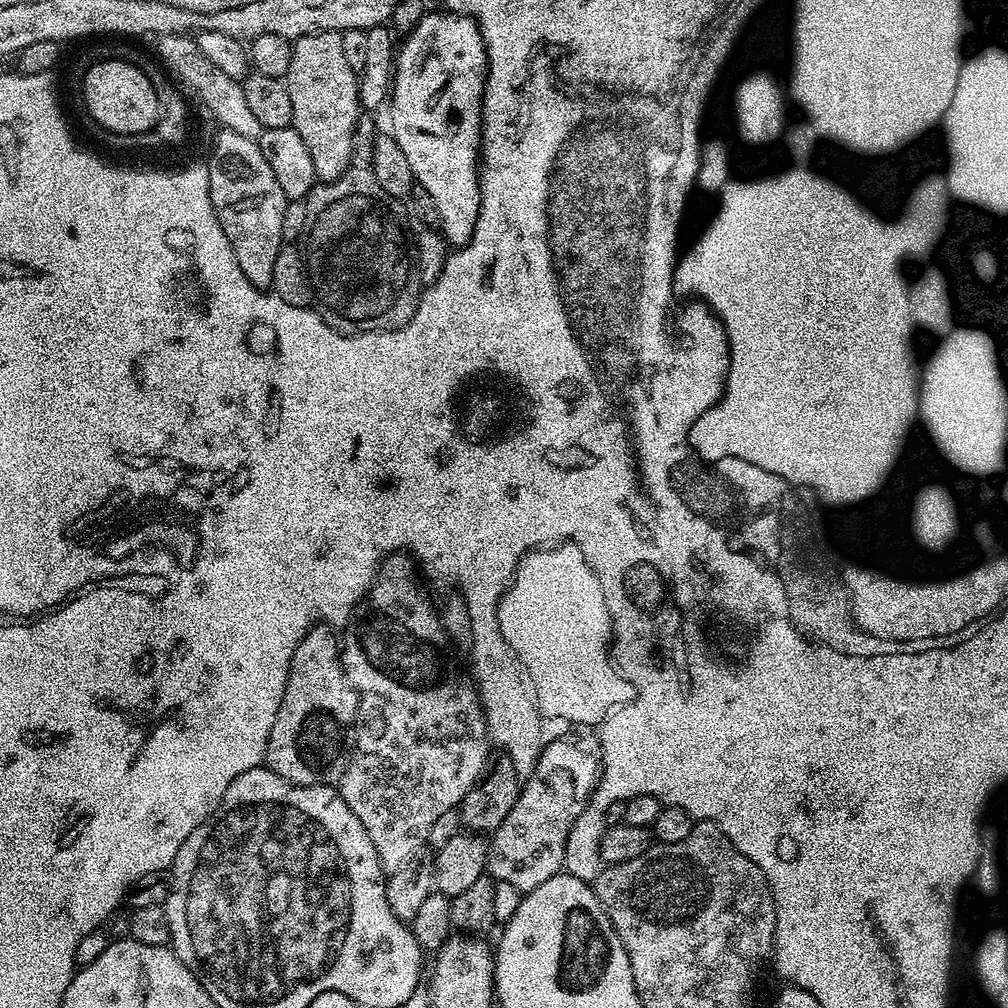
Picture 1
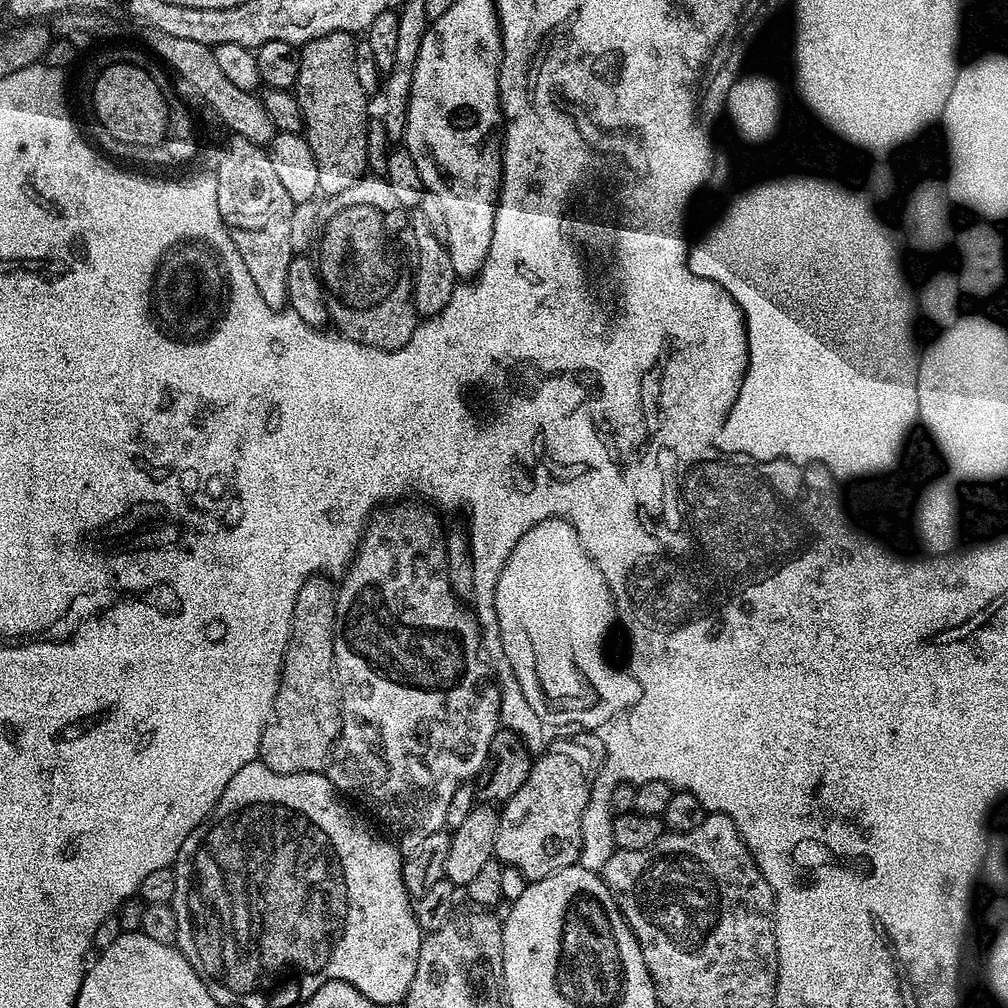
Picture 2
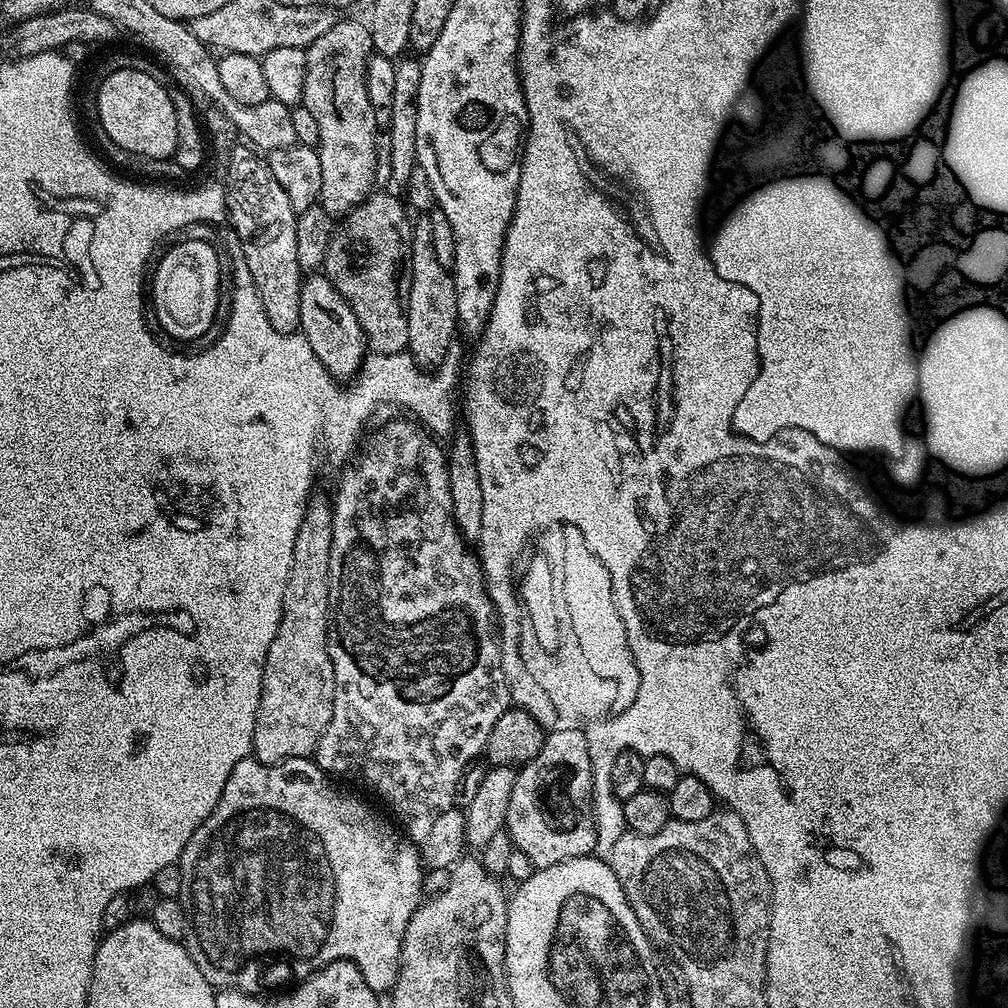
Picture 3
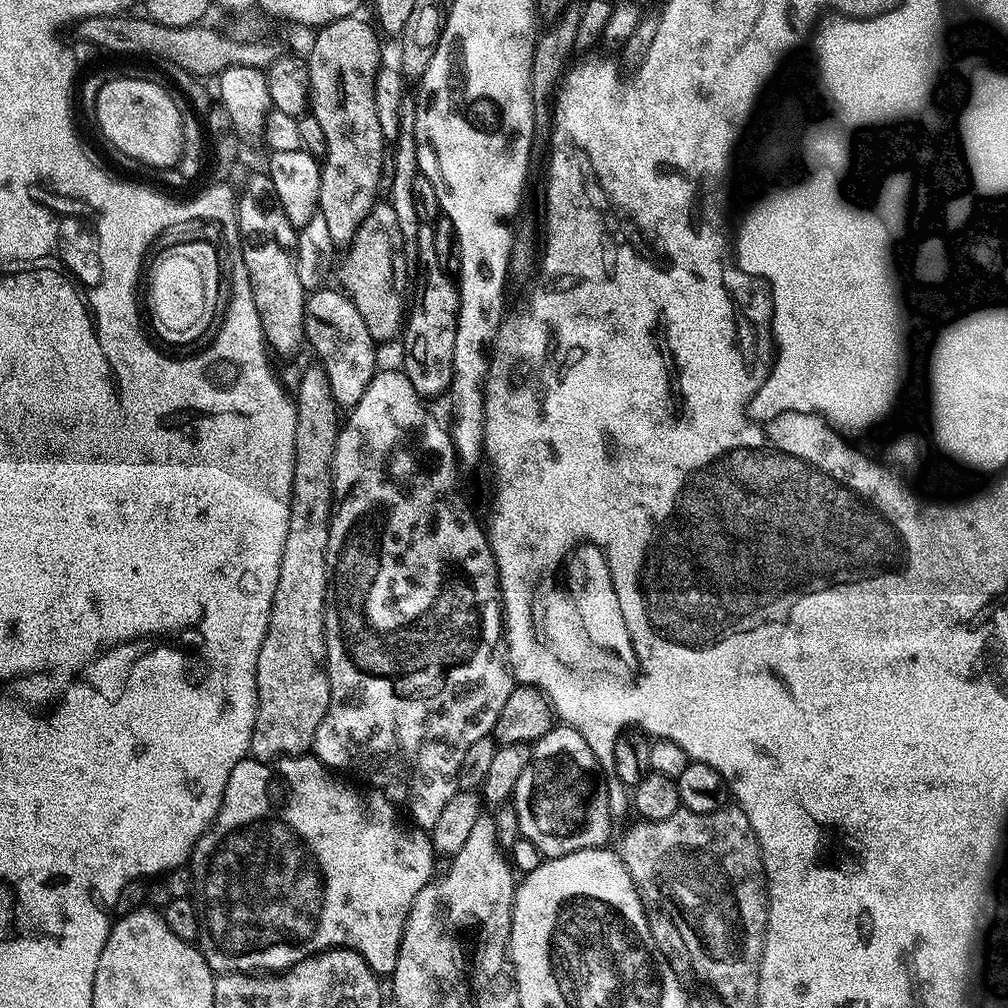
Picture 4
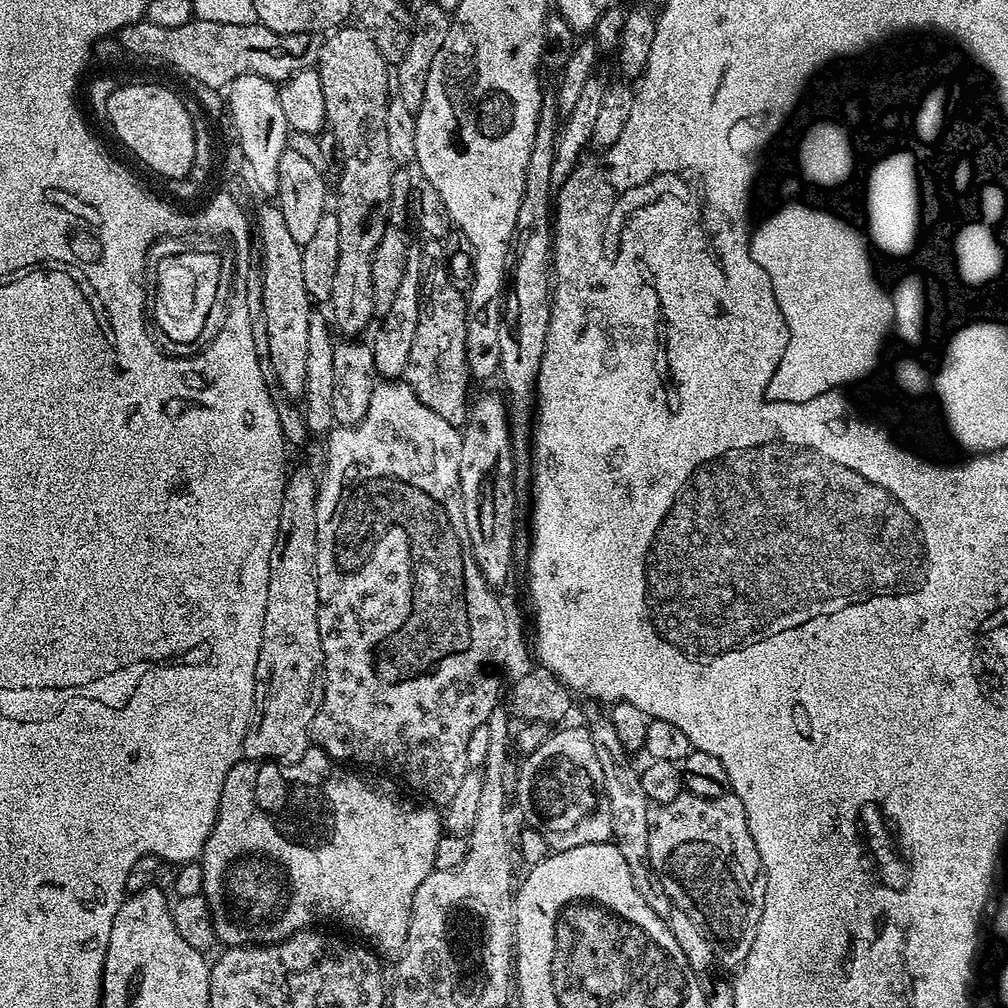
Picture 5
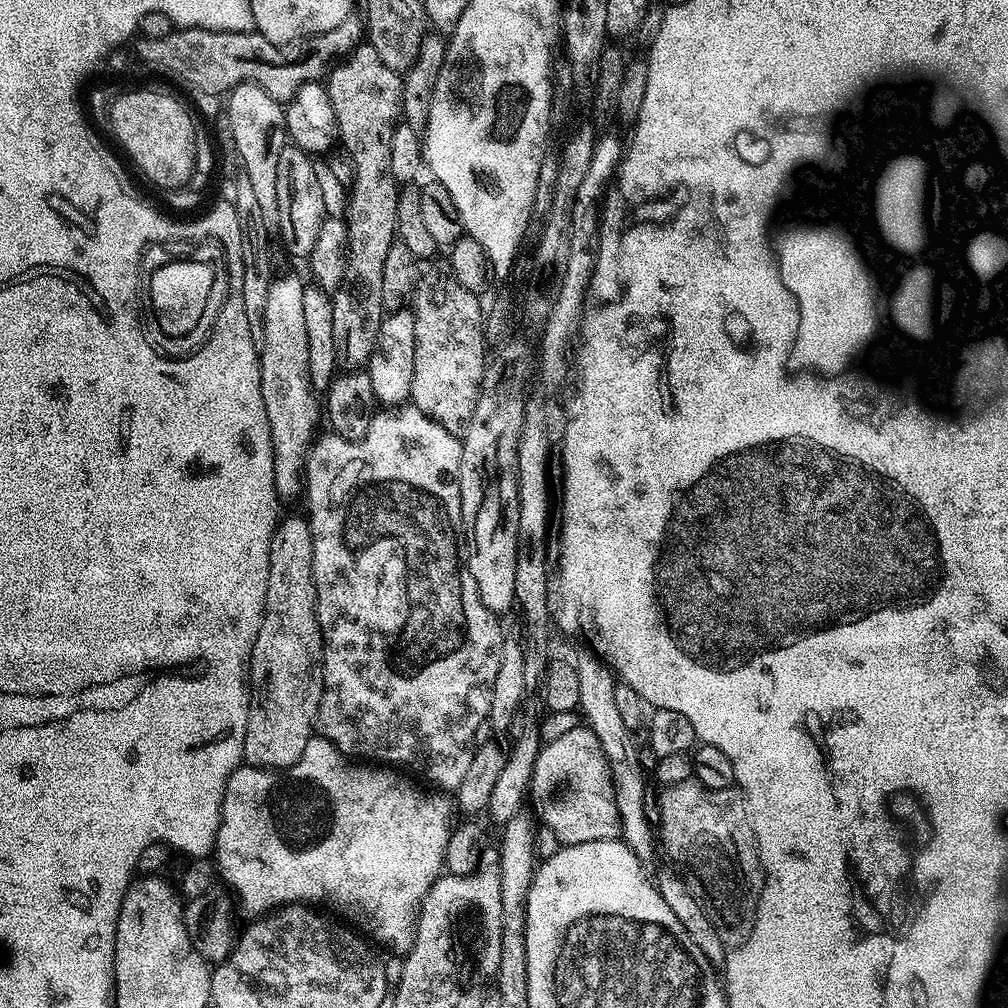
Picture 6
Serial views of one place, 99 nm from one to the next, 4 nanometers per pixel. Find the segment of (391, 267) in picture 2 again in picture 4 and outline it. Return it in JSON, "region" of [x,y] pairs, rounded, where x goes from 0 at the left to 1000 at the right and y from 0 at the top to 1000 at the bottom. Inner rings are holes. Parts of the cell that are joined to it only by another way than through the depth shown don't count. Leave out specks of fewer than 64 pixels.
{"region":[[[375,200],[367,212],[363,212],[359,224],[355,224],[355,232],[345,243],[341,263],[337,266],[336,285],[349,297],[355,312],[359,312],[359,319],[363,319],[363,327],[367,327],[369,336],[374,339],[389,337],[392,333],[394,336],[403,317],[403,294],[391,294],[387,284],[389,244],[400,244],[398,225],[389,203]]]}

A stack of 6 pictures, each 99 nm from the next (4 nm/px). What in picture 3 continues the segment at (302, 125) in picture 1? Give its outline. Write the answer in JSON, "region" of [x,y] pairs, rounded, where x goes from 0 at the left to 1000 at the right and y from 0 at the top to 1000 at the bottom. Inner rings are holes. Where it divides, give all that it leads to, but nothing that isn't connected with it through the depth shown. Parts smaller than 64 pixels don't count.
{"region":[[[341,18],[334,19],[331,26],[327,26],[327,30],[323,30],[323,34],[319,34],[319,38],[315,38],[309,46],[304,49],[304,89],[302,90],[302,97],[300,105],[304,109],[308,109],[308,113],[312,113],[312,117],[315,117],[315,137],[317,138],[315,150],[317,153],[317,160],[319,161],[319,188],[317,189],[316,203],[323,208],[323,212],[330,216],[340,216],[346,210],[350,210],[352,206],[364,194],[368,194],[371,189],[372,181],[372,139],[375,132],[373,126],[373,118],[371,117],[371,109],[367,105],[367,96],[363,94],[363,62],[370,56],[369,51],[369,35],[365,29],[364,23],[360,19],[357,20],[341,20]]]}

